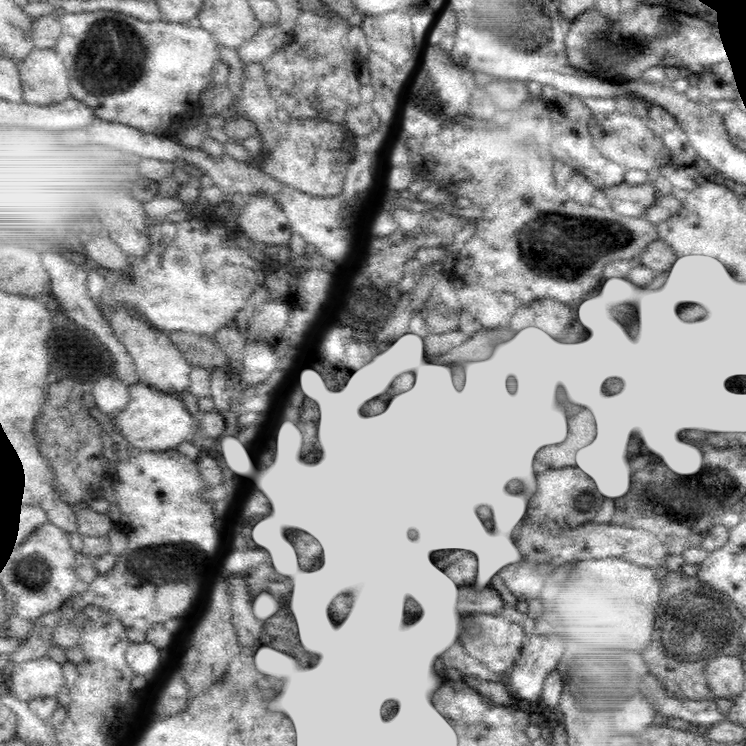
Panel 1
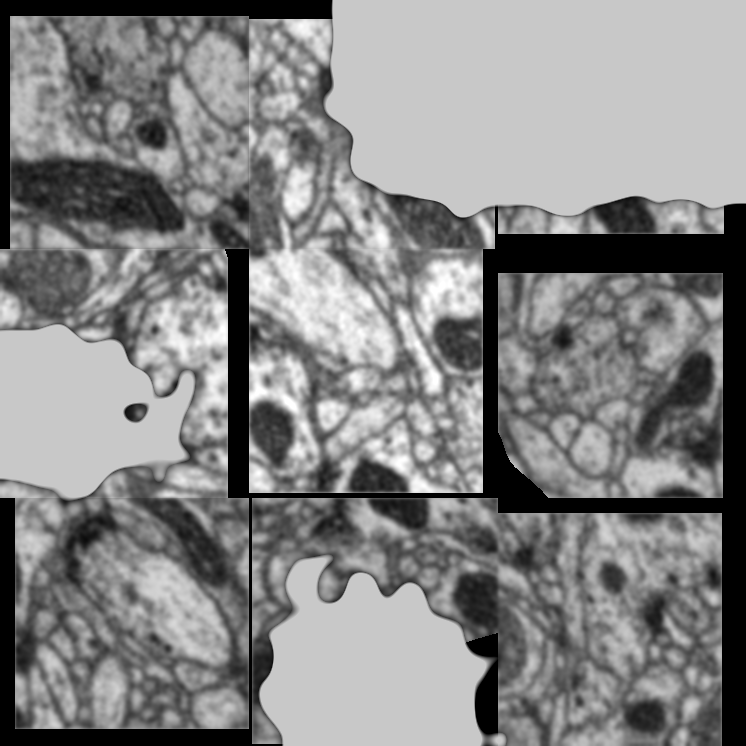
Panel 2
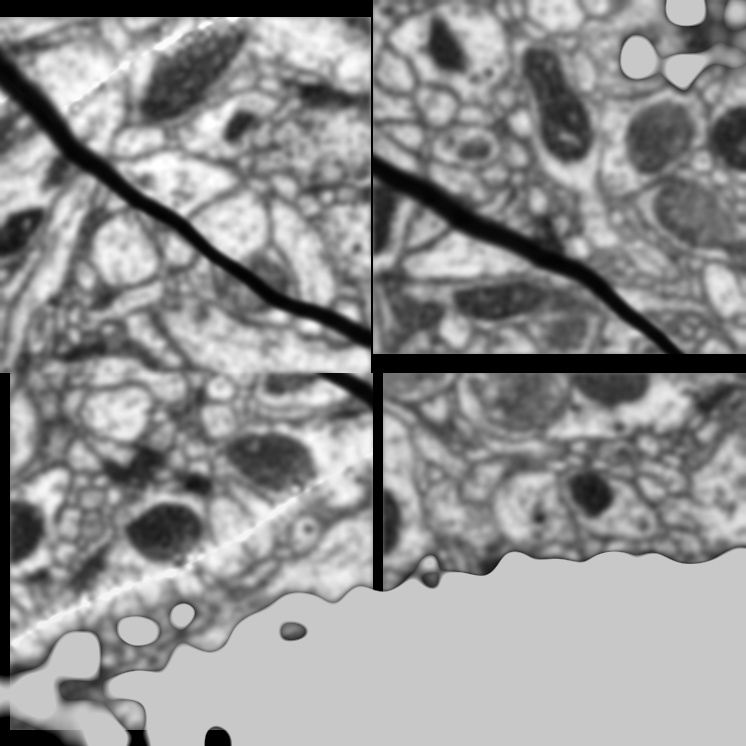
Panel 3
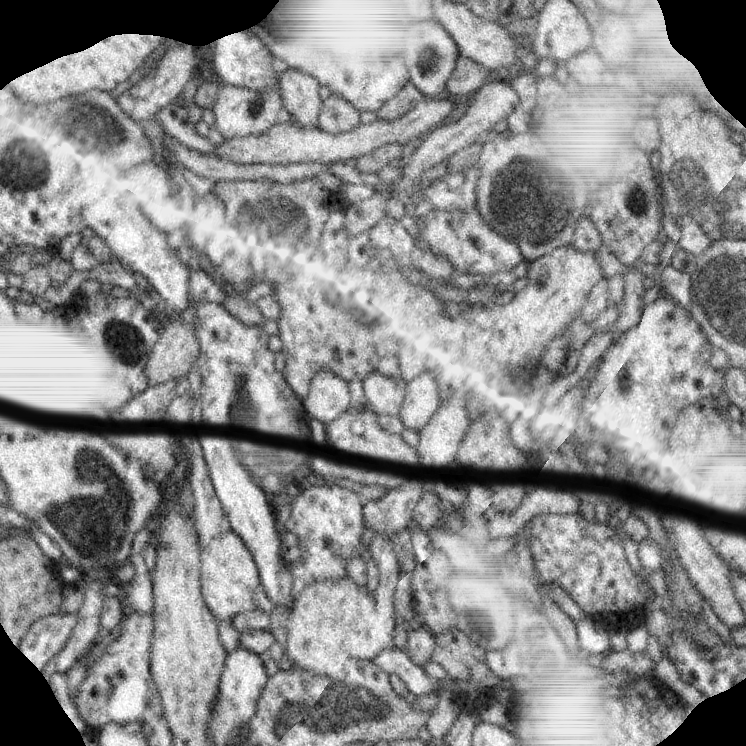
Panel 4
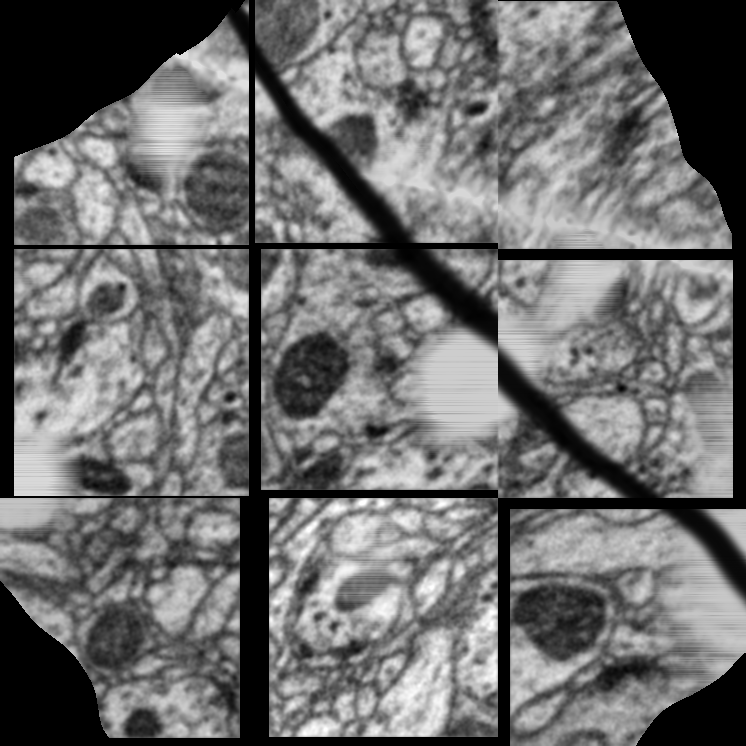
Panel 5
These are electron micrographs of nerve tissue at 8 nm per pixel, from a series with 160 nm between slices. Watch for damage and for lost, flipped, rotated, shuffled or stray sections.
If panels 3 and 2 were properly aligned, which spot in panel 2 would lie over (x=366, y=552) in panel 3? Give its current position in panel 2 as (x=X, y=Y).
(x=326, y=317)

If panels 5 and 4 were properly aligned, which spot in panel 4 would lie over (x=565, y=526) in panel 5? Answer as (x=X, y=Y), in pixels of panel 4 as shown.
(x=201, y=505)

